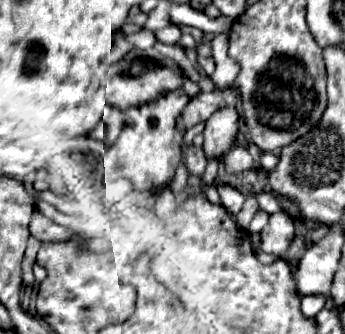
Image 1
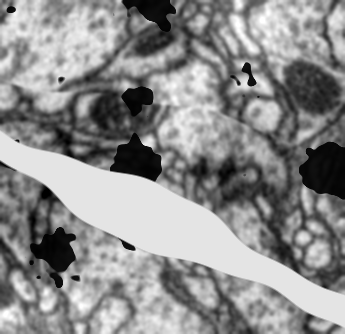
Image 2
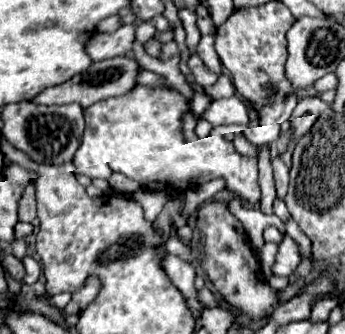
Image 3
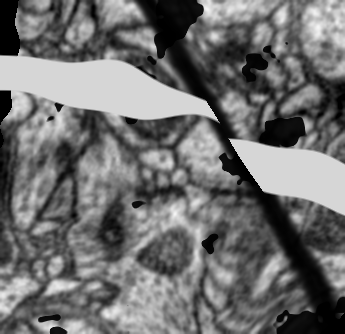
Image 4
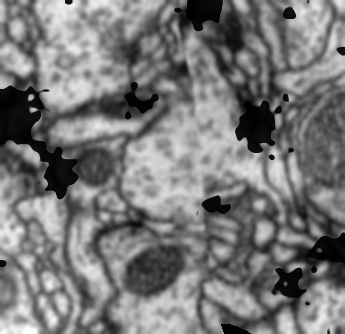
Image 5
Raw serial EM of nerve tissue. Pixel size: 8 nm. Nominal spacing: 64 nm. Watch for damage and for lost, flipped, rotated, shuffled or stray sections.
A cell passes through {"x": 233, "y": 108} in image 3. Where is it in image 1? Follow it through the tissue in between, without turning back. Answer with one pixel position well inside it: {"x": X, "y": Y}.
{"x": 199, "y": 109}

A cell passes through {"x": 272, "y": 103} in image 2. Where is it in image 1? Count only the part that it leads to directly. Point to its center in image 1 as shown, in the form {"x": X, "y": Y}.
{"x": 220, "y": 133}

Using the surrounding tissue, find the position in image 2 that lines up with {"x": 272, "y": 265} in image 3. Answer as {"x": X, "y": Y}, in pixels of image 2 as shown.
{"x": 302, "y": 263}

